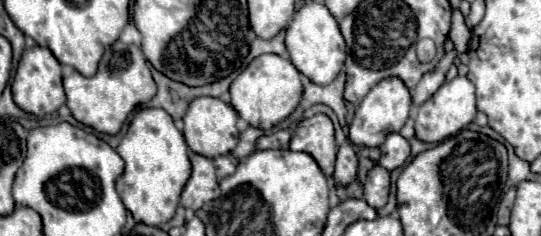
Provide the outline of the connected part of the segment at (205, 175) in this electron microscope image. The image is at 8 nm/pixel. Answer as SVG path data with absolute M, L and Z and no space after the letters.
M188 152L192 162L192 176L184 186L182 192L182 206L190 210L202 208L202 204L214 200L218 196L218 176L214 162L210 158L204 158L196 152Z

